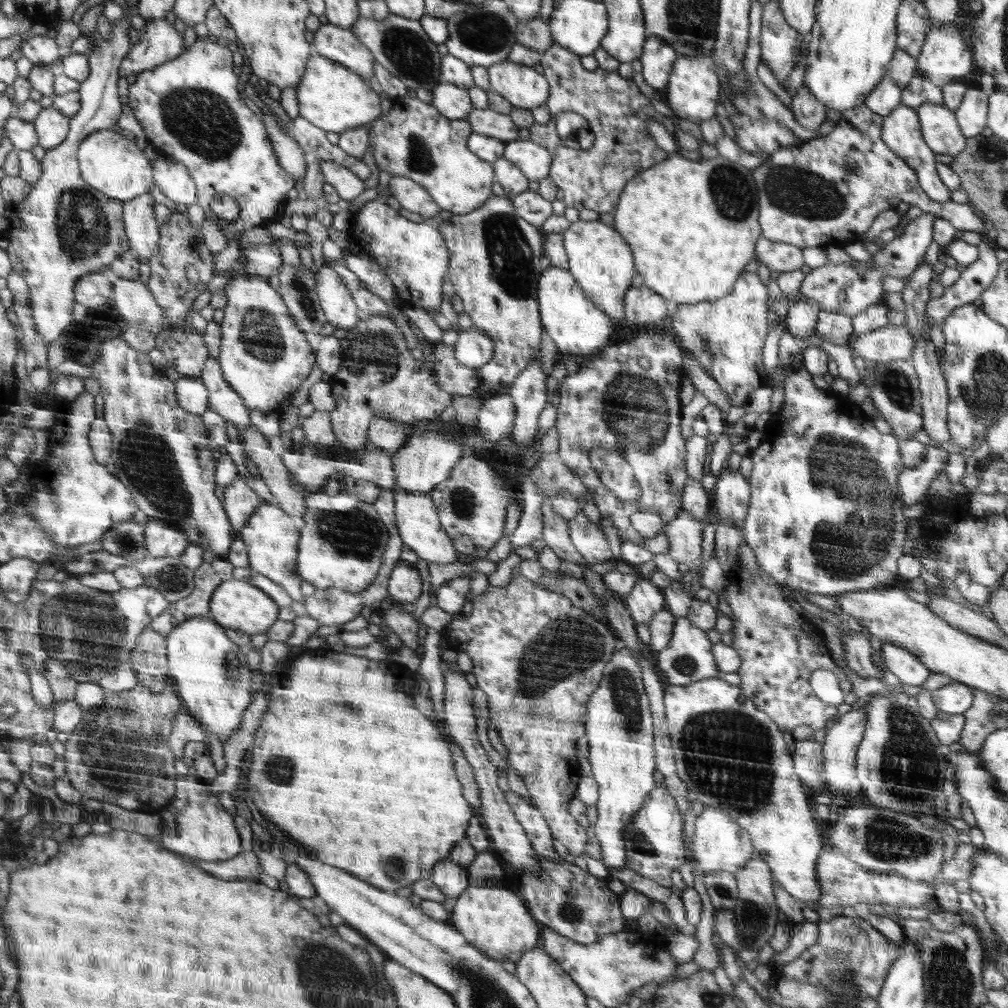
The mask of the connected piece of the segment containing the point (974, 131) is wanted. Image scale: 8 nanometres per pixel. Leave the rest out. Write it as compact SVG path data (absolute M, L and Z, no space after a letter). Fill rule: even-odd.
M969 84L963 101L957 108L956 117L966 138L980 135L987 126L989 96L977 84Z

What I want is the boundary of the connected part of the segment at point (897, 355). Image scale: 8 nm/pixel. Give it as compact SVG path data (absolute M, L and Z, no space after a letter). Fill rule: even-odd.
M907 321L898 326L886 325L882 328L856 335L846 344L857 361L886 362L909 359L914 346L913 336L907 332Z

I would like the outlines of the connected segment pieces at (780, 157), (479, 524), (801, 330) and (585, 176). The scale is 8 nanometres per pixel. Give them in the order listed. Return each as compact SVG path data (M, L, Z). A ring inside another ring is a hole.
M866 105L855 106L841 114L840 120L826 136L804 141L802 146L782 148L757 166L752 176L759 184L762 236L772 242L793 244L799 249L825 247L827 244L844 247L862 241L864 232L880 212L900 210L913 204L923 213L945 218L960 232L971 230L985 234L989 228L986 220L968 202L960 204L950 200L946 204L941 203L932 200L922 190L912 167L884 144L882 125L883 116L872 112Z
M472 453L456 464L452 474L429 493L436 507L439 522L458 554L472 554L478 559L486 558L504 532L508 509L508 484L494 471L490 463Z
M800 299L792 308L784 320L786 331L800 338L815 340L815 326L821 308L812 299Z
M558 44L547 48L540 53L539 64L543 66L544 76L550 82L550 98L544 104L550 111L551 119L546 124L534 123L529 126L530 140L536 144L543 145L551 156L554 158L549 178L560 190L559 199L568 206L573 206L579 211L582 208L590 208L599 214L610 212L619 204L619 198L626 189L628 183L635 179L642 171L655 164L662 163L668 158L665 150L662 150L656 144L654 138L649 131L649 118L657 120L663 124L670 133L675 130L674 117L668 111L664 110L660 114L652 108L650 100L638 92L636 84L632 82L632 78L620 78L616 72L608 72L607 69L598 67L590 71L584 69L580 62L580 55L573 53L571 49L564 48ZM563 112L577 112L581 114L591 125L591 129L595 134L593 145L584 152L574 152L573 148L568 148L562 144L562 140L556 134L556 117Z

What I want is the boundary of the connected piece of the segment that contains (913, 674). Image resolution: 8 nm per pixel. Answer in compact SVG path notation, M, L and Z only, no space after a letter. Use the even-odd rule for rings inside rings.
M891 642L883 643L882 657L886 661L888 672L892 672L903 684L910 686L921 686L928 680L931 670L920 663L916 656L905 648L900 648Z

